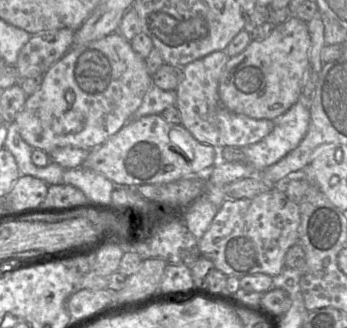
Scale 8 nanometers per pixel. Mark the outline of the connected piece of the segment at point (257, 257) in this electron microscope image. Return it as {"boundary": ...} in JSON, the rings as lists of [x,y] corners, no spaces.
{"boundary":[[[277,186],[253,198],[226,199],[204,235],[198,240],[198,247],[201,256],[211,260],[215,269],[226,276],[241,278],[262,273],[274,277],[285,268],[284,258],[288,249],[298,243],[300,222],[299,205],[287,197],[282,186]]]}

